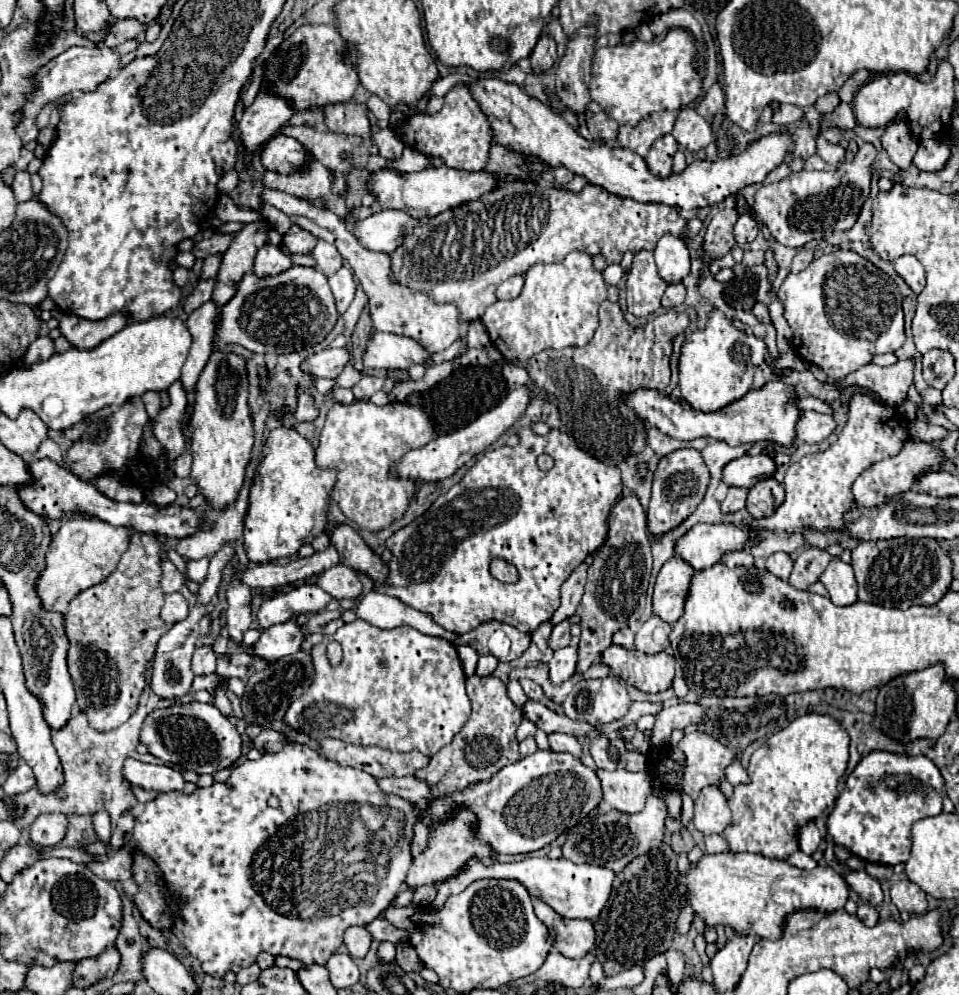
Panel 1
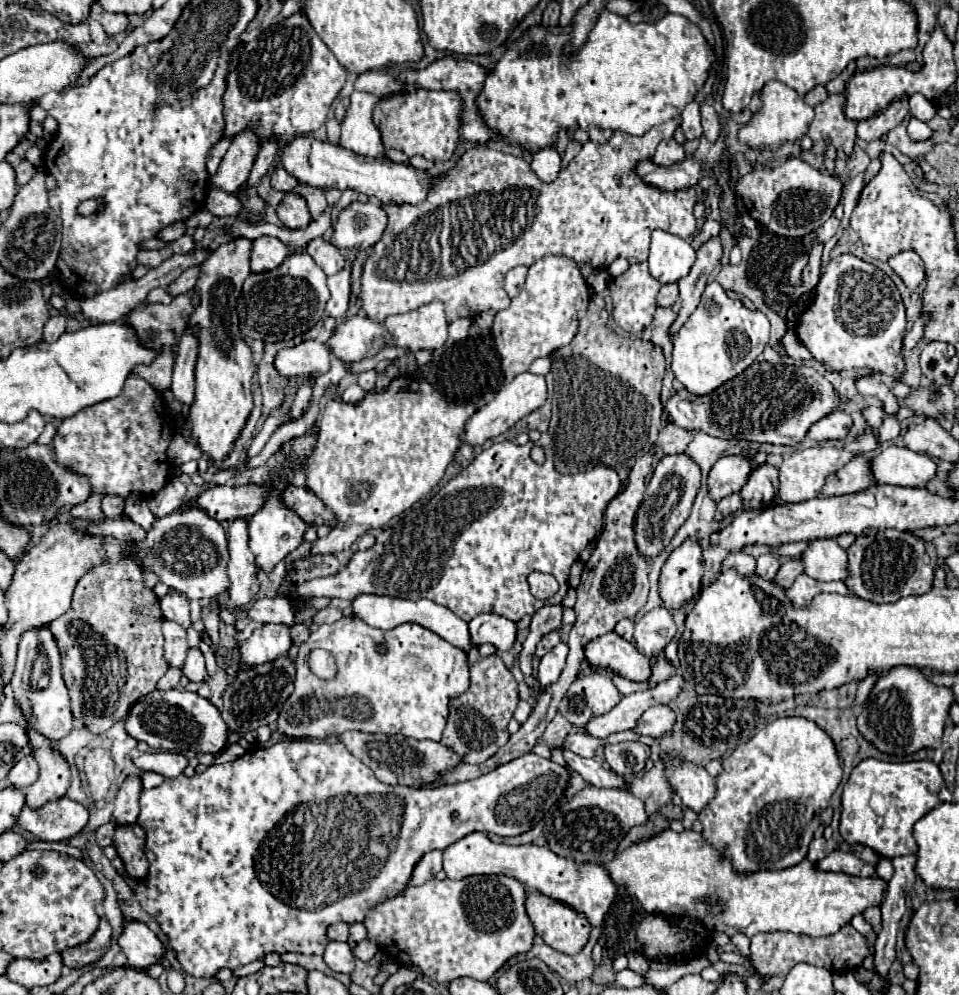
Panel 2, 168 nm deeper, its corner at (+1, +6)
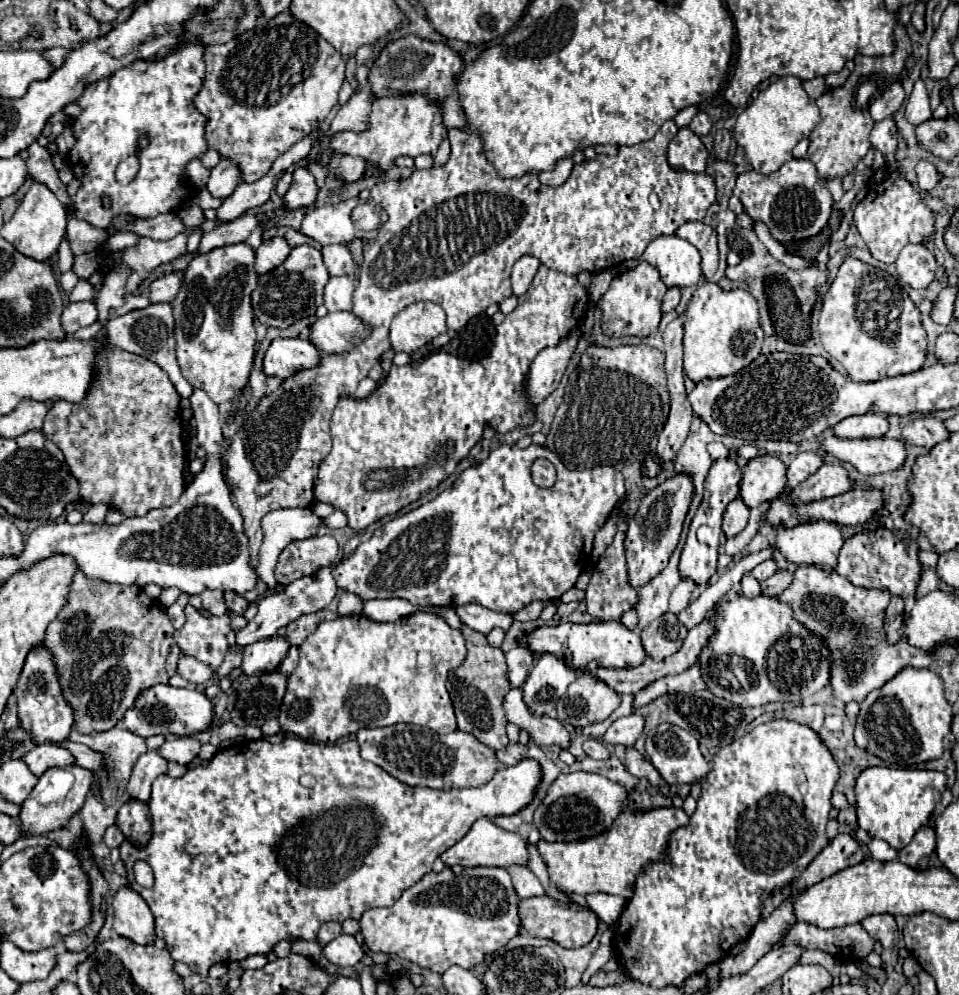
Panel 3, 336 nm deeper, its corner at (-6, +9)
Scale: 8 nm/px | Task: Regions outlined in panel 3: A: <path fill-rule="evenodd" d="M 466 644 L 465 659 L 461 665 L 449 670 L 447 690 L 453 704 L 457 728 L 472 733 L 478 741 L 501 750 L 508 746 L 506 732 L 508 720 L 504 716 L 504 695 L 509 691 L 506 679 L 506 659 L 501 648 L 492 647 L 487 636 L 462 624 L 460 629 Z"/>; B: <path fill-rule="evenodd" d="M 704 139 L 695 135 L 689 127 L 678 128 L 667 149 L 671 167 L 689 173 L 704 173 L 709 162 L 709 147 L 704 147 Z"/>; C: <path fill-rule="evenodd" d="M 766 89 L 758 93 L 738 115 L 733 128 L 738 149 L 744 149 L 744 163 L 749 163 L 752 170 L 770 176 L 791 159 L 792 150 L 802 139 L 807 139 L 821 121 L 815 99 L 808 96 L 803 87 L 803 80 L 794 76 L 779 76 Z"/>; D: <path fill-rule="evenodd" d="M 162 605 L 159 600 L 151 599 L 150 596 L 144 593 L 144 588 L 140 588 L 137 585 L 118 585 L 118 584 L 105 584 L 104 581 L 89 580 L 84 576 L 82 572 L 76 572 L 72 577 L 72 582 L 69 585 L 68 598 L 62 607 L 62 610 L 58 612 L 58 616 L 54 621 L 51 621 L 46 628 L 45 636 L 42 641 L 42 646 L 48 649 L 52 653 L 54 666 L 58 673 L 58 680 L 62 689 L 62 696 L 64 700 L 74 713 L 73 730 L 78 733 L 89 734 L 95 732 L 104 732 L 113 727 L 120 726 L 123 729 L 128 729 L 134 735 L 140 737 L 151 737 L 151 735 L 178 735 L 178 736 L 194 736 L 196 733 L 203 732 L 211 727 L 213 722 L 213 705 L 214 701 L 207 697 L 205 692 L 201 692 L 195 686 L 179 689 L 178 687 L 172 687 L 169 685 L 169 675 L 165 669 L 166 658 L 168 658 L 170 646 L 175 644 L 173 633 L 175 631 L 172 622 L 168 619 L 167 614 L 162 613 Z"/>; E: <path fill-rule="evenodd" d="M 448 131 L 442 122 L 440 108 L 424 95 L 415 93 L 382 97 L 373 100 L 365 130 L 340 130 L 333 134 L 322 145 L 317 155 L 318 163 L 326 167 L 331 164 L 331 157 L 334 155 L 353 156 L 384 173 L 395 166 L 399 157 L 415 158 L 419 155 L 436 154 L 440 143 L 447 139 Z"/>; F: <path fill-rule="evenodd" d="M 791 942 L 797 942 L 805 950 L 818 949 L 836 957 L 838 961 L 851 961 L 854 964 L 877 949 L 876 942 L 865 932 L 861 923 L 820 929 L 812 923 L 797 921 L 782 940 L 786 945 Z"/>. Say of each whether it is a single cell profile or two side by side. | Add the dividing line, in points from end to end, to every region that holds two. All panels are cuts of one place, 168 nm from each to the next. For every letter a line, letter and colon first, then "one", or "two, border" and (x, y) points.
A: one
B: one
C: one
D: two, border (167, 684), (159, 683), (148, 686), (123, 713), (119, 722), (120, 725)
E: one
F: one

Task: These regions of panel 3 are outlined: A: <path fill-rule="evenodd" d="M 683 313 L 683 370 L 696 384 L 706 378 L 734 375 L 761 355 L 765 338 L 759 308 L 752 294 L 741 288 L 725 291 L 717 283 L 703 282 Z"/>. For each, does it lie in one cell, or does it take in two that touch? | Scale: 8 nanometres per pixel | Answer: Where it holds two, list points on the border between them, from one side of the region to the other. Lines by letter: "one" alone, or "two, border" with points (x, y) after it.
A: one

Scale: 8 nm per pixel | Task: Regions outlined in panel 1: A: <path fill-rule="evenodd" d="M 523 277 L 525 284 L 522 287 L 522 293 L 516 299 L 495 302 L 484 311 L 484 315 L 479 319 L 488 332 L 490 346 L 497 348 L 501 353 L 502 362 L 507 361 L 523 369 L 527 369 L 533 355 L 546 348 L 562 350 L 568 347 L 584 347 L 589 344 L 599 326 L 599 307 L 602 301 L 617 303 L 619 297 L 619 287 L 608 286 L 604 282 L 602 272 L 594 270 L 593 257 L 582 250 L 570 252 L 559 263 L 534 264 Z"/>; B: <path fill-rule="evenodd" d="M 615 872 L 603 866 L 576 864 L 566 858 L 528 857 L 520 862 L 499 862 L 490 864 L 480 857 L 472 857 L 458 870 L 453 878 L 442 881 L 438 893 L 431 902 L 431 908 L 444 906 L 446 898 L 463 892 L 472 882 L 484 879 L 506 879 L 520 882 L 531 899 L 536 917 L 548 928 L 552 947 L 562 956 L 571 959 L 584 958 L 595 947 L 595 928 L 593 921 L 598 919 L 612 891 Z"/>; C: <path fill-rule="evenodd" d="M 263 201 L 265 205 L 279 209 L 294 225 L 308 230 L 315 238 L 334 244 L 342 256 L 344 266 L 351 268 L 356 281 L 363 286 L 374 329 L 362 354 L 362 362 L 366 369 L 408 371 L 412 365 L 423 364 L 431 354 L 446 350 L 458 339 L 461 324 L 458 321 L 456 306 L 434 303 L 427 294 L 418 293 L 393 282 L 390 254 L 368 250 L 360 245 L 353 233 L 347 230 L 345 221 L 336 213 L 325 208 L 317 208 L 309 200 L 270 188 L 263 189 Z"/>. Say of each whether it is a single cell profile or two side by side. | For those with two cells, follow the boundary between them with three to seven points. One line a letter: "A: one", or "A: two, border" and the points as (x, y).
A: one
B: two, border (533, 899), (540, 897), (563, 917), (584, 918), (592, 921)
C: two, border (374, 330), (411, 337), (430, 354)

